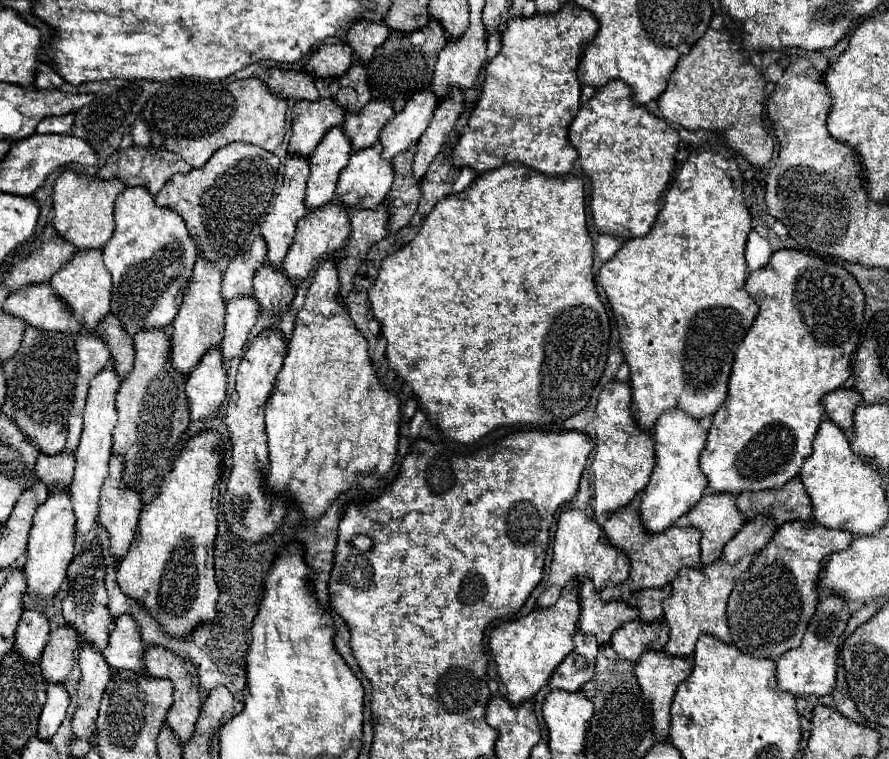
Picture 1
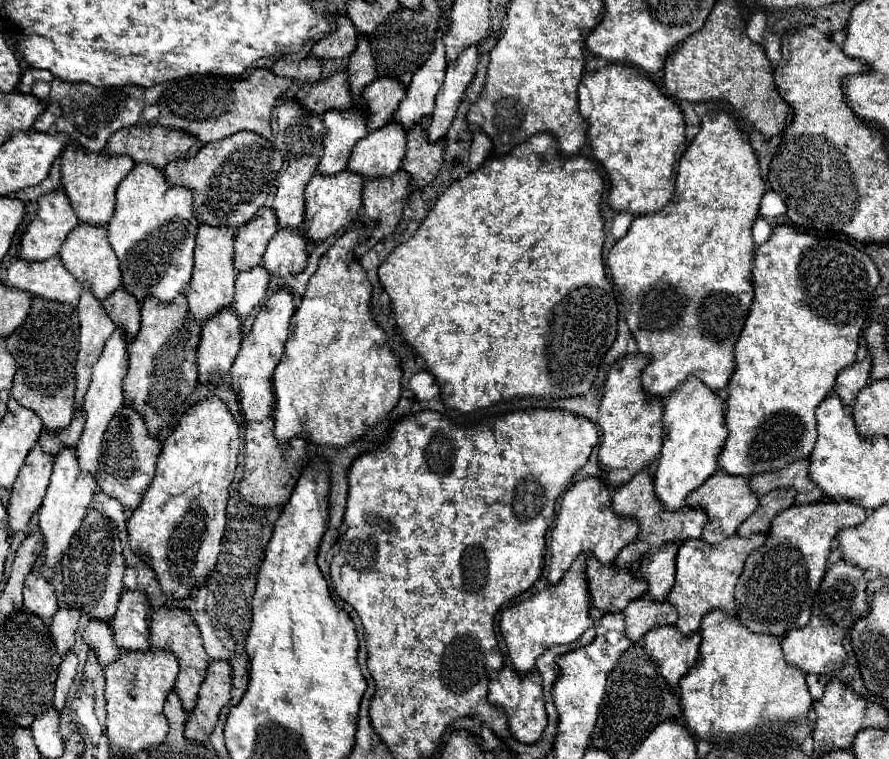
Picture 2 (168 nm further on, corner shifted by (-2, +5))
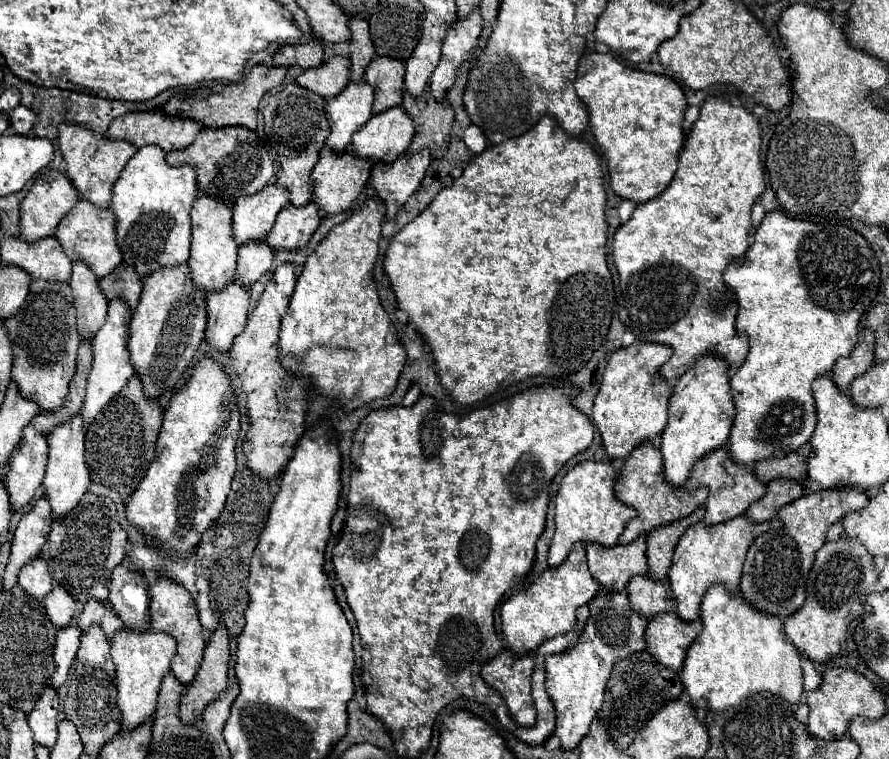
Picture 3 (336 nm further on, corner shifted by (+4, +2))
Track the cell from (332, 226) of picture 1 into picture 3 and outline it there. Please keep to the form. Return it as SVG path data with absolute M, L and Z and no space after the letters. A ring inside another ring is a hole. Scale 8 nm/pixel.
M322 148L320 158L312 170L312 202L318 206L322 216L336 216L354 206L358 196L362 194L368 176L372 170L372 162L366 162L366 158L354 158L350 150L346 154L330 154L330 150Z

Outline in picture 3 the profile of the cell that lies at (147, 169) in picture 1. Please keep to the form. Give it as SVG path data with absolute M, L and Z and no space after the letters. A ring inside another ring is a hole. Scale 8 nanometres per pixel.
M130 112L130 114L124 114L122 118L116 118L110 124L106 138L108 140L124 140L136 148L154 144L154 146L162 148L164 152L170 152L170 150L184 150L186 146L190 146L196 140L198 132L200 132L200 126L194 120L170 118L166 114L160 114L160 112Z

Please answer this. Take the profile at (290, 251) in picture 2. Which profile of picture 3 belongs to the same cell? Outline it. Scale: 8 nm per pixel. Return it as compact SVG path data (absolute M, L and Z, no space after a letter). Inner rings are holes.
M314 202L310 206L294 208L286 206L274 222L274 230L268 234L266 244L272 250L302 250L306 248L310 236L320 224L320 214Z

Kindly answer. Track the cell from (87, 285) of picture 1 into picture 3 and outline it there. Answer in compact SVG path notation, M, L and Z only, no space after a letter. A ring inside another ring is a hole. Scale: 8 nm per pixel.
M78 200L74 210L58 224L56 240L72 262L84 262L86 266L90 266L98 280L108 276L122 262L122 254L118 250L118 244L114 242L114 218L110 210L98 210L86 200Z

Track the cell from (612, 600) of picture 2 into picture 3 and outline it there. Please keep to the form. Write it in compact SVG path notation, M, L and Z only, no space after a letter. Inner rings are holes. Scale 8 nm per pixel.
M646 536L626 546L600 548L586 544L588 568L600 588L610 592L626 592L632 576L648 574L646 570Z

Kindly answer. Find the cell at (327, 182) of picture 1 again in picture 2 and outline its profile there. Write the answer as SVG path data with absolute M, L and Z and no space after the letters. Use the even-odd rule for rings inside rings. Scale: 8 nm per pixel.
M356 101L346 111L328 111L324 113L324 155L316 173L334 175L346 169L352 147L368 133L366 129L366 113L362 111L362 103Z

